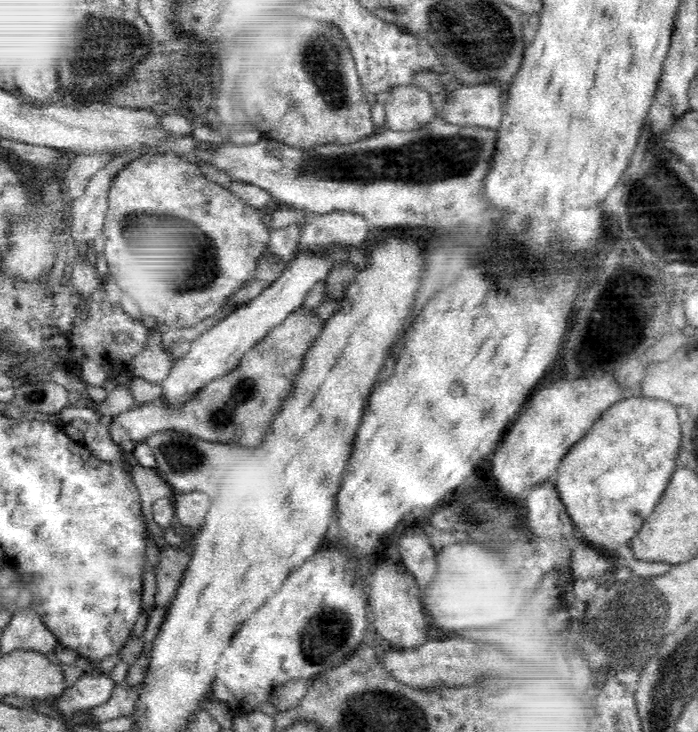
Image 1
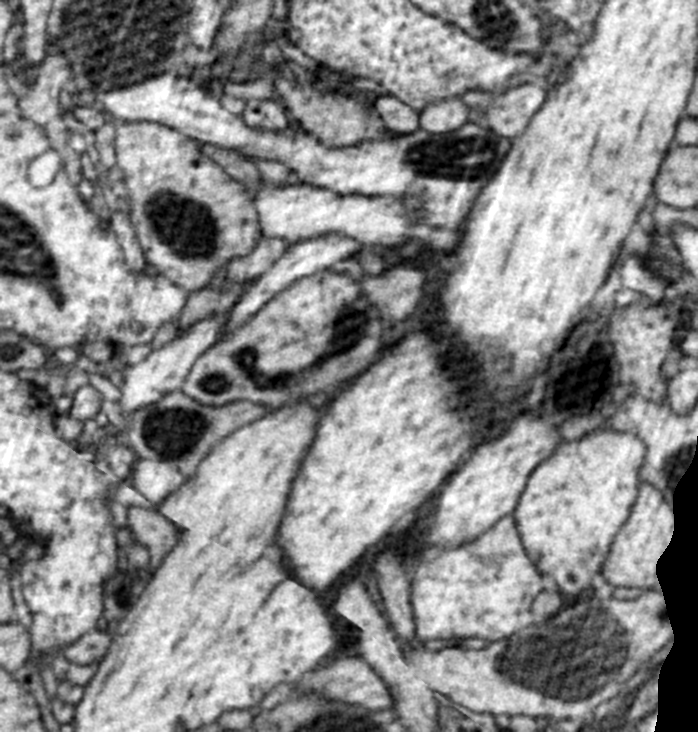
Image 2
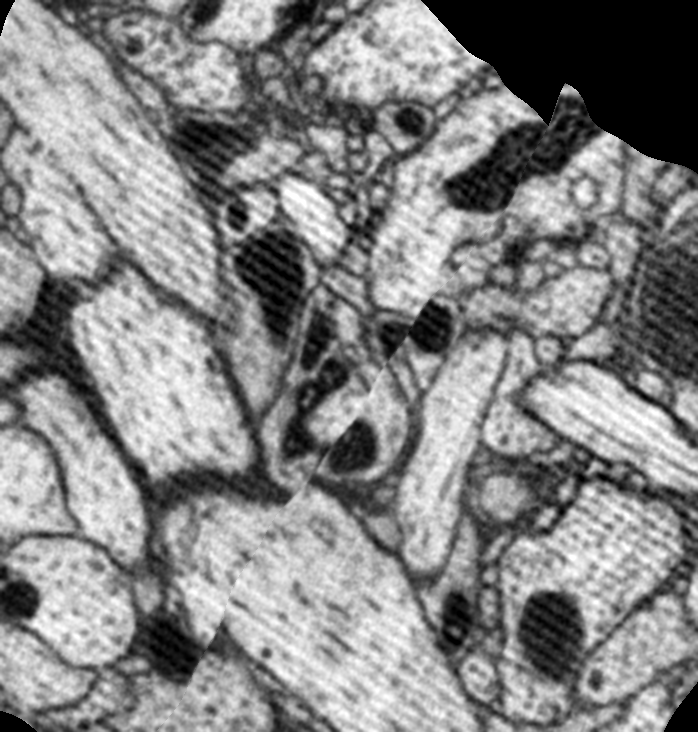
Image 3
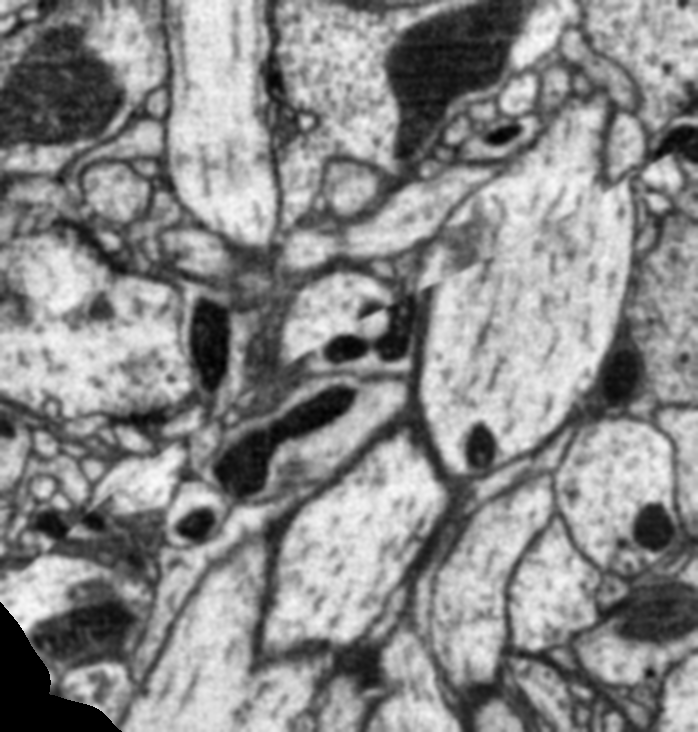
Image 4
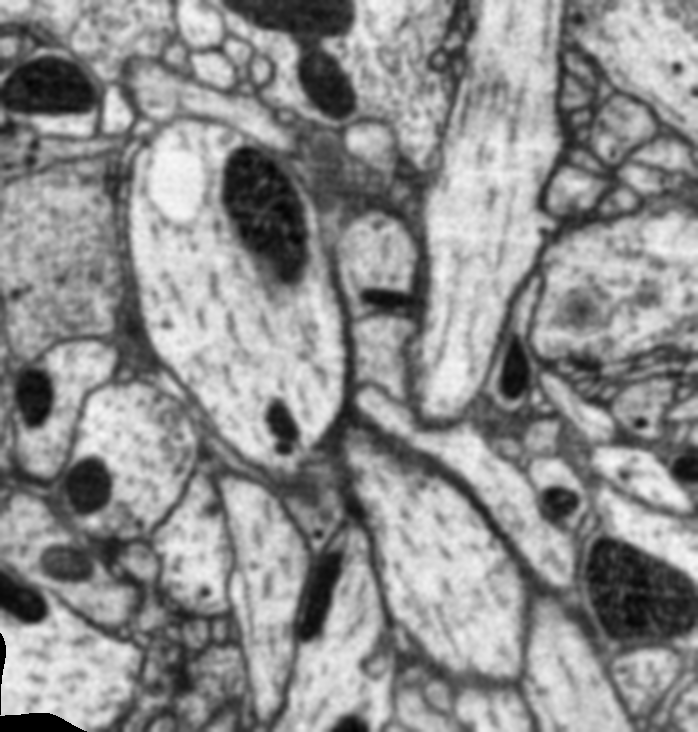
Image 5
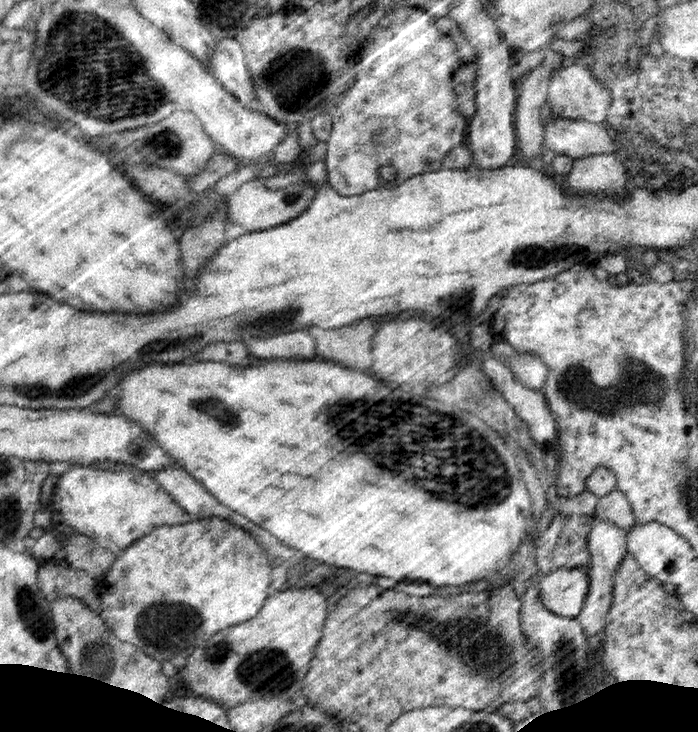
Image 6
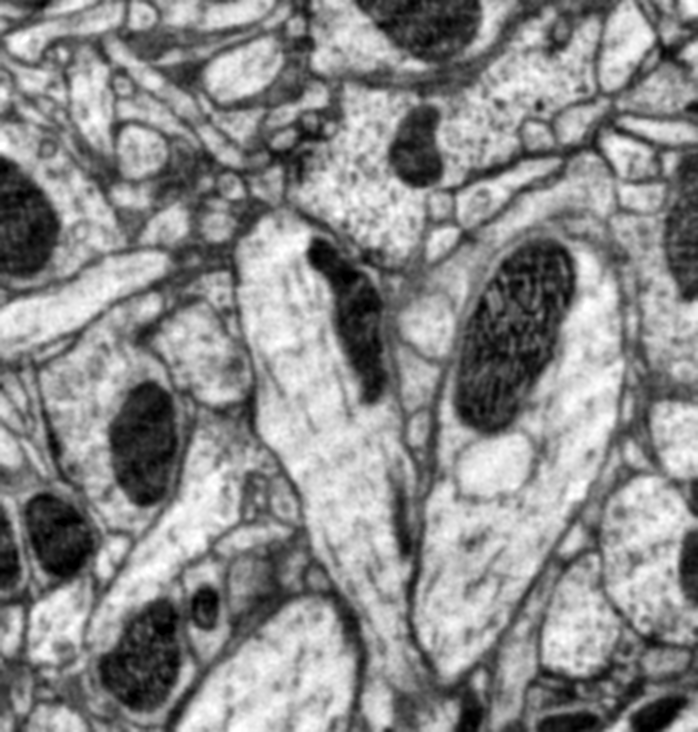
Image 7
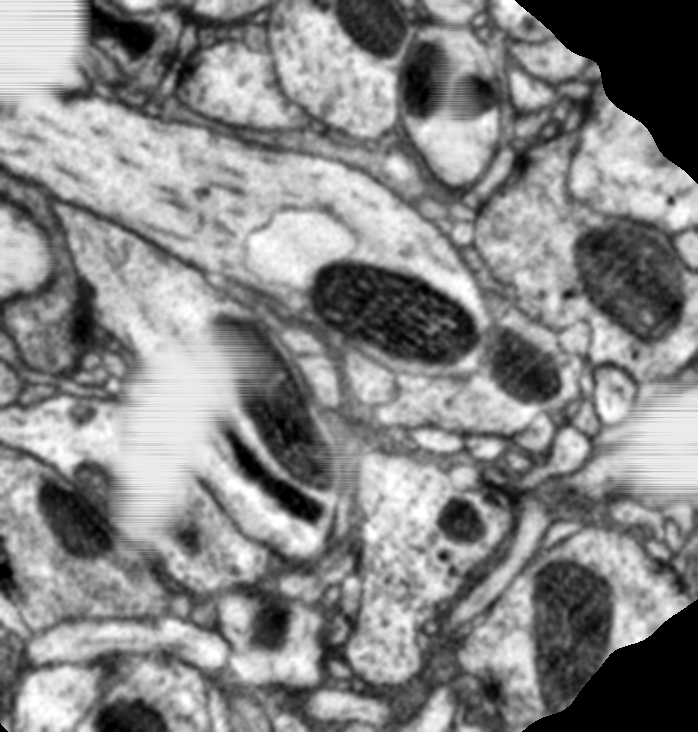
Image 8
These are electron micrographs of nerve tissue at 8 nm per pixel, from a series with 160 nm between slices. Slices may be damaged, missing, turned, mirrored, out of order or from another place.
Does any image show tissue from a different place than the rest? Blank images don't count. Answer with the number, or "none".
none

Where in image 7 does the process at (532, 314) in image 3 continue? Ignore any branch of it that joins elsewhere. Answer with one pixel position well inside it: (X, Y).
(143, 152)

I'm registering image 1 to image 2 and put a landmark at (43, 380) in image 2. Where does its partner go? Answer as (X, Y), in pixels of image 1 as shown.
(64, 429)

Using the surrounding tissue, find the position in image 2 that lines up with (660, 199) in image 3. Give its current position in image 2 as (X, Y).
(23, 106)

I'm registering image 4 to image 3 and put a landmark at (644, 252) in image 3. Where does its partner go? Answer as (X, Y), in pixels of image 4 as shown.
(47, 157)

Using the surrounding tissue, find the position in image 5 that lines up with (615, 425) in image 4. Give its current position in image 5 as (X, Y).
(140, 378)

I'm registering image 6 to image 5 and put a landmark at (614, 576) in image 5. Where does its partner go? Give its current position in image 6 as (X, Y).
(113, 84)

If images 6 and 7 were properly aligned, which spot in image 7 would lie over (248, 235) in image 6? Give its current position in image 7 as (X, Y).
(301, 498)

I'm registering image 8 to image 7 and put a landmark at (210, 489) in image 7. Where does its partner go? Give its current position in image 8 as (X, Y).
(84, 447)

